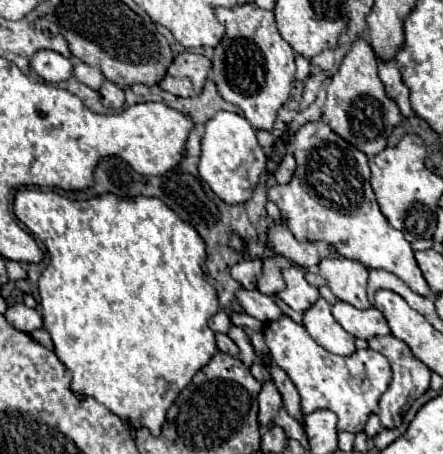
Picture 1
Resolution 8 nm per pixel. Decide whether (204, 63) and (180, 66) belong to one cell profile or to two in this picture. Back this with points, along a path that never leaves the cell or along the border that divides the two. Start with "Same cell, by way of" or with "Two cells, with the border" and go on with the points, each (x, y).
Same cell, by way of (192, 65)

